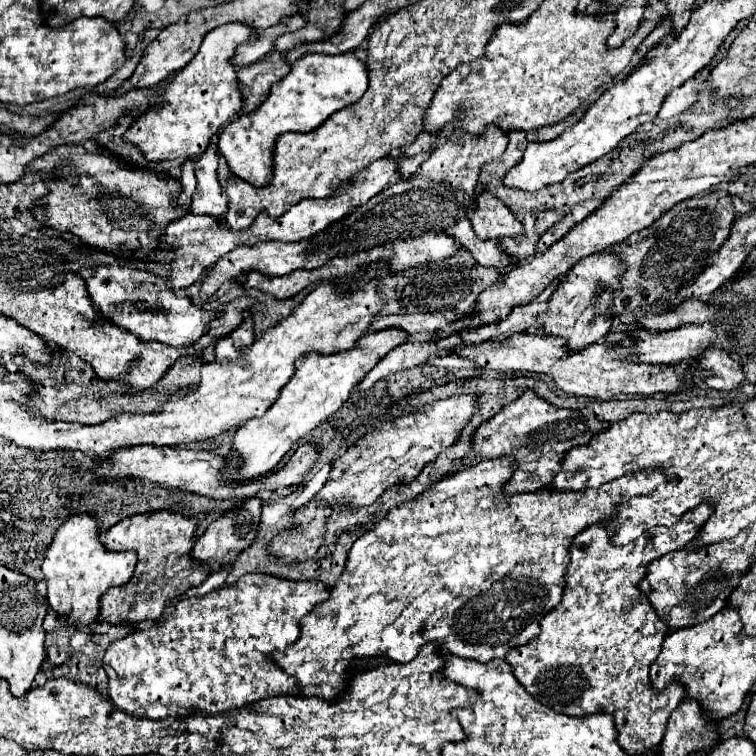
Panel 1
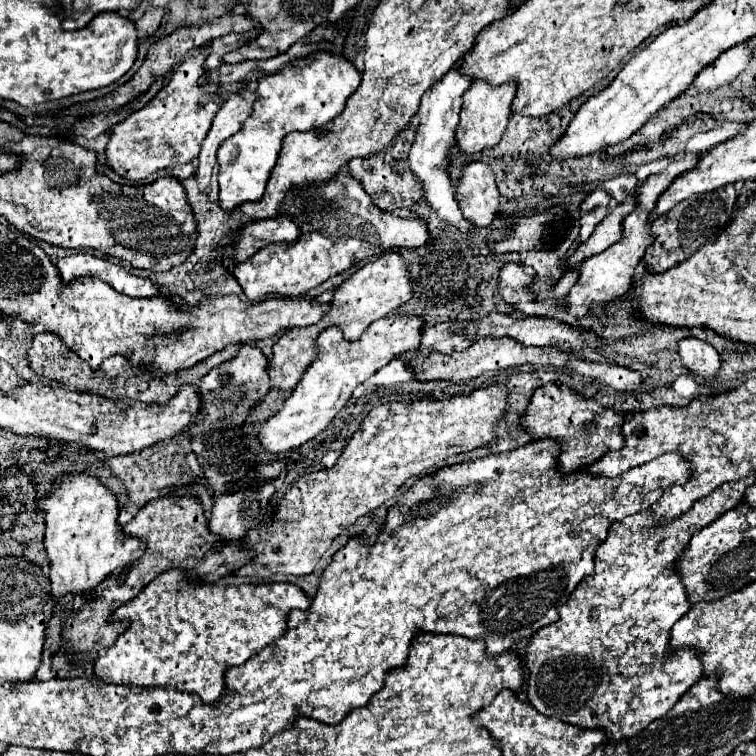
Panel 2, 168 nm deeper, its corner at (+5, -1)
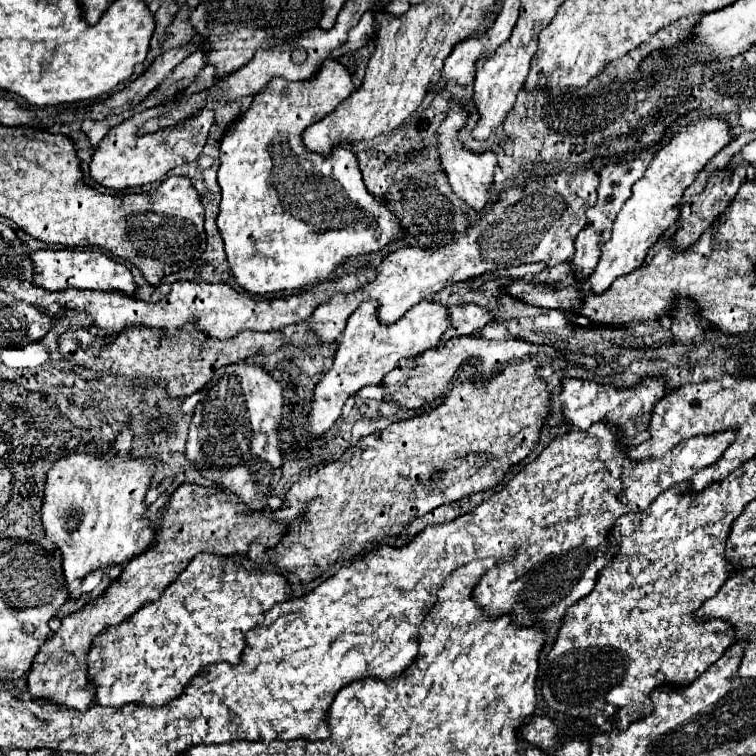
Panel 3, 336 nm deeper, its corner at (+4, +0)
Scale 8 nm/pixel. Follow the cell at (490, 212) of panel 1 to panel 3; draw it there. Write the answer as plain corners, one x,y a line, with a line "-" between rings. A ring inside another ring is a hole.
458,99
450,101
448,117
440,125
440,131
438,131
438,135
440,135
440,139
438,139
438,151
440,151
440,161
442,161
442,167
444,167
444,173
448,175
452,191
462,201
466,201
476,213
480,213
484,209
484,205
488,203
488,199
490,199
490,187
494,183
496,159
494,159
494,153
472,153
472,151
464,149
462,143
458,141
456,131
466,121
466,109
462,105
464,105
464,101
458,101

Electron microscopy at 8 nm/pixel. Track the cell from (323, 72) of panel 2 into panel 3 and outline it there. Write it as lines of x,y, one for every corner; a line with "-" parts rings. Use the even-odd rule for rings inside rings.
326,59
324,65
320,67
320,71
312,77
312,79
306,79
306,81
284,81
280,77
274,77
258,95
254,95
254,101
252,105
248,107
248,111
242,115
242,119
238,121
238,125
228,131
224,135
224,139
220,141
220,169
218,169
218,183
220,183
220,189
222,189
222,201
220,201
220,213
218,213
218,229
222,233
222,239
224,239
224,245
226,245
226,255
228,255
228,263
230,263
230,269
232,269
232,275
236,279
236,283
240,287
244,287
246,291
250,291
252,295
268,295
268,293
280,293
280,291
296,291
296,289
302,289
302,287
308,287
308,285
314,285
322,279
326,279
336,267
340,267
344,261
352,259
352,257
358,257
358,255
368,255
368,253
376,253
376,251
382,251
384,247
388,247
392,241
398,241
398,239
404,239
406,237
406,229
402,227
400,219
382,203
378,201
374,195
368,193
366,185
362,183
362,173
358,169
358,161
356,161
356,155
350,151
350,149
336,149
332,157
324,159
320,155
314,155
314,153
308,153
304,147
302,147
302,131
316,123
321,119
324,119
327,115
330,115
350,93
354,91
354,83
350,79
350,73
348,69
338,63
336,59

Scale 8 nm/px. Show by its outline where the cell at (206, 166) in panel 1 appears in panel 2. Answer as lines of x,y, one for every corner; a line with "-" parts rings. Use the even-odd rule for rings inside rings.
245,86
241,92
229,94
227,102
215,114
213,126
211,126
211,130
201,146
201,154
199,154
199,168
197,168
199,188
207,188
209,180
211,180
211,170
217,162
219,144
223,140
227,140
229,136
233,136
241,128
243,120
249,118
255,98
257,98
255,90
251,86

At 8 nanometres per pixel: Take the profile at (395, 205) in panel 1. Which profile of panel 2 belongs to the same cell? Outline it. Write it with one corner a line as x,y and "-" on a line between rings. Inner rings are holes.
483,80
471,82
471,88
463,94
461,122
459,122
457,134
455,134
455,140
465,154
489,150
501,140
501,136
505,134
505,128
507,128
507,120
511,116
511,102
515,96
515,88
517,88
517,84
491,86
491,84
485,84

